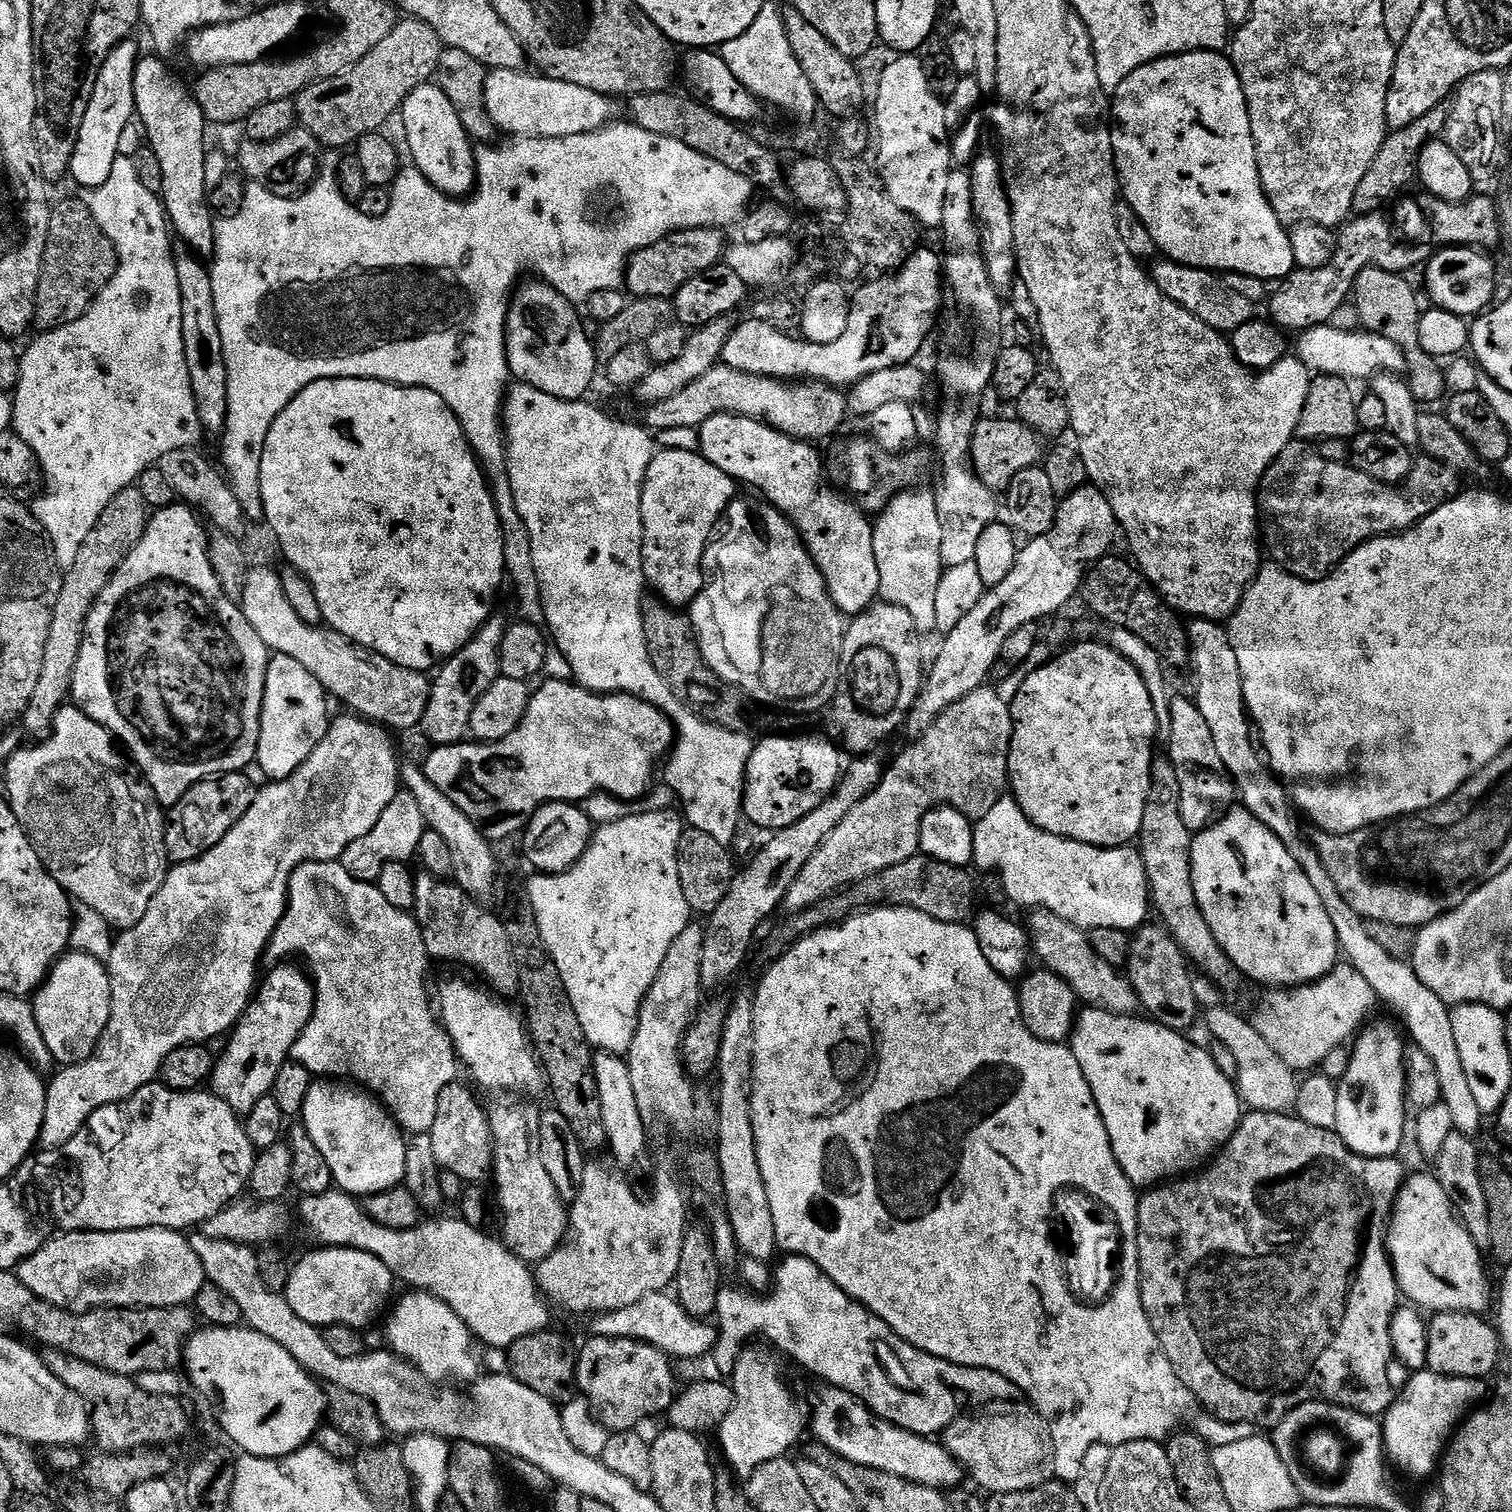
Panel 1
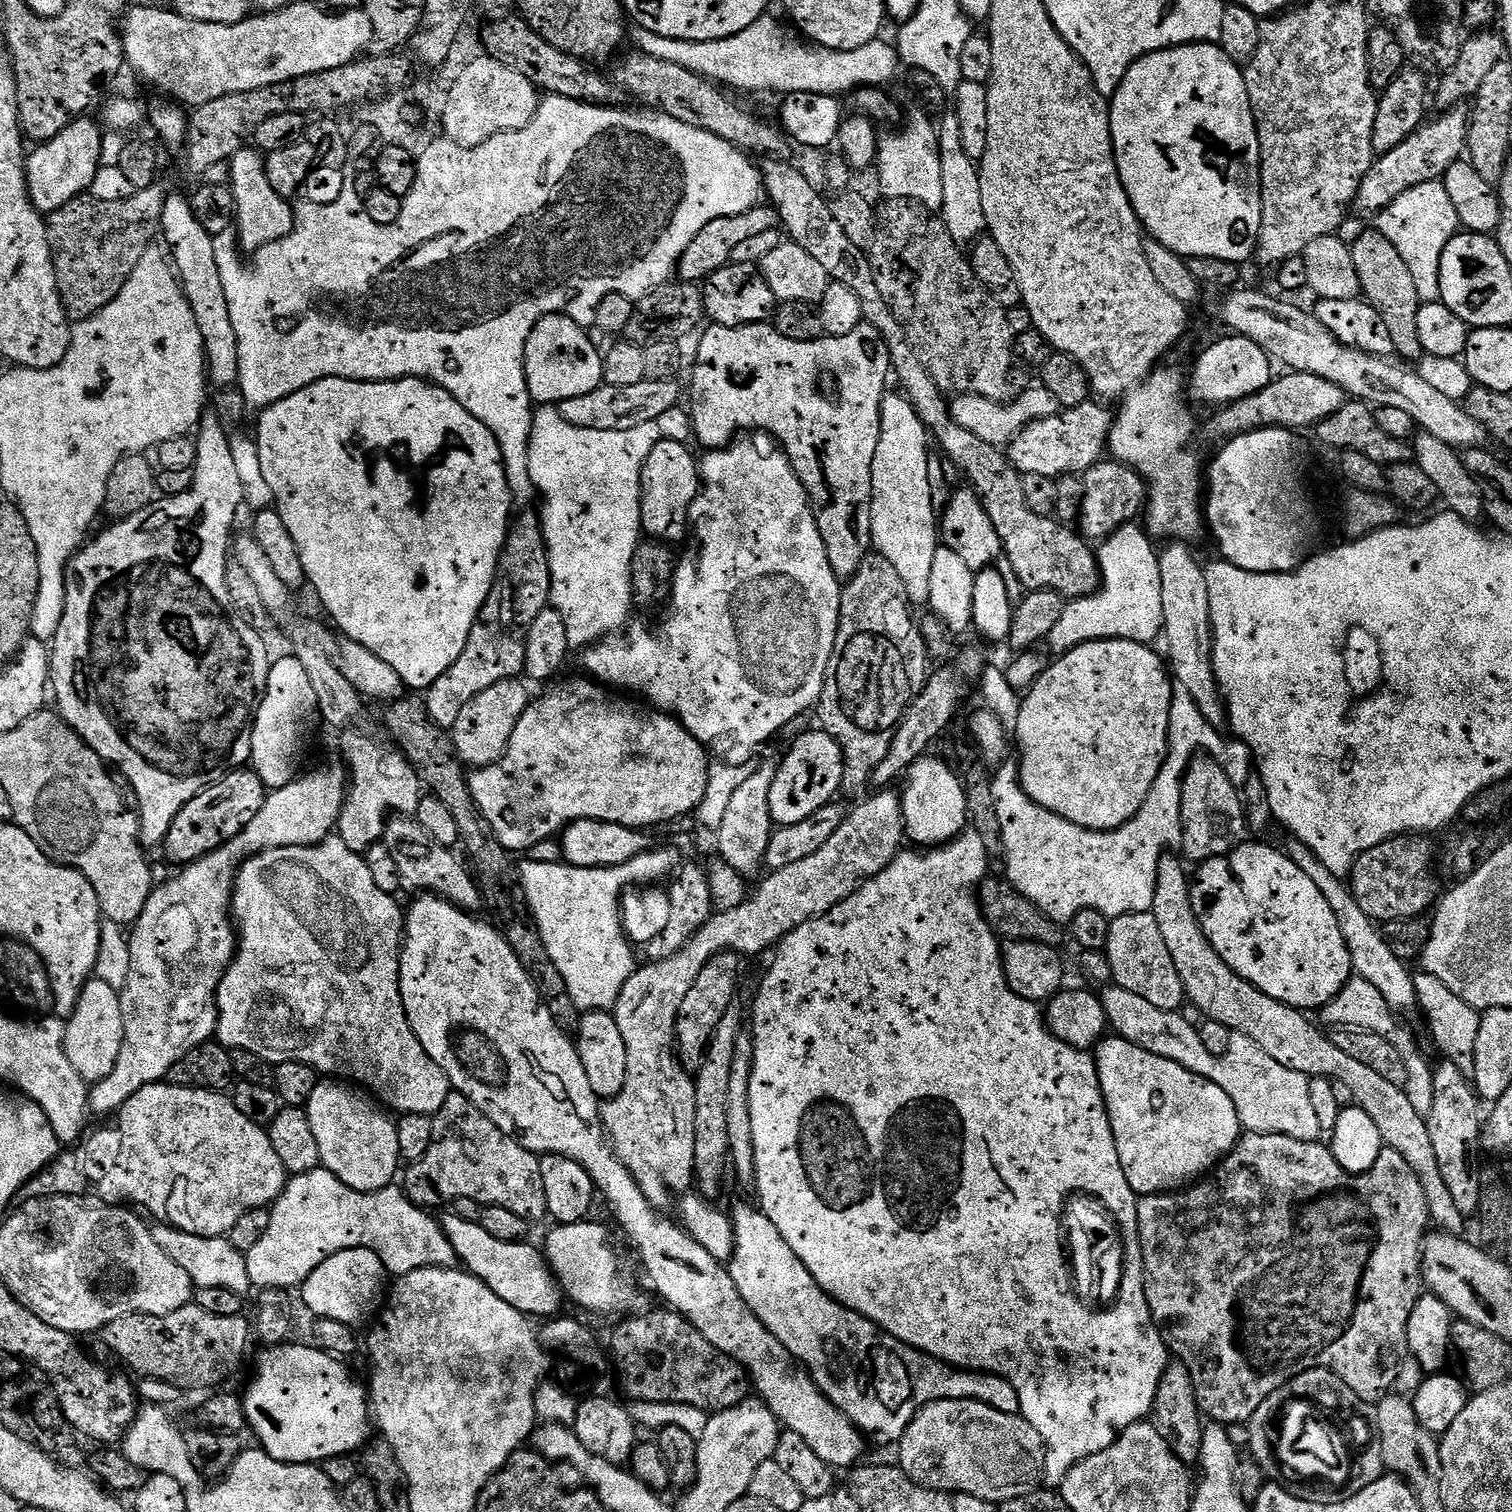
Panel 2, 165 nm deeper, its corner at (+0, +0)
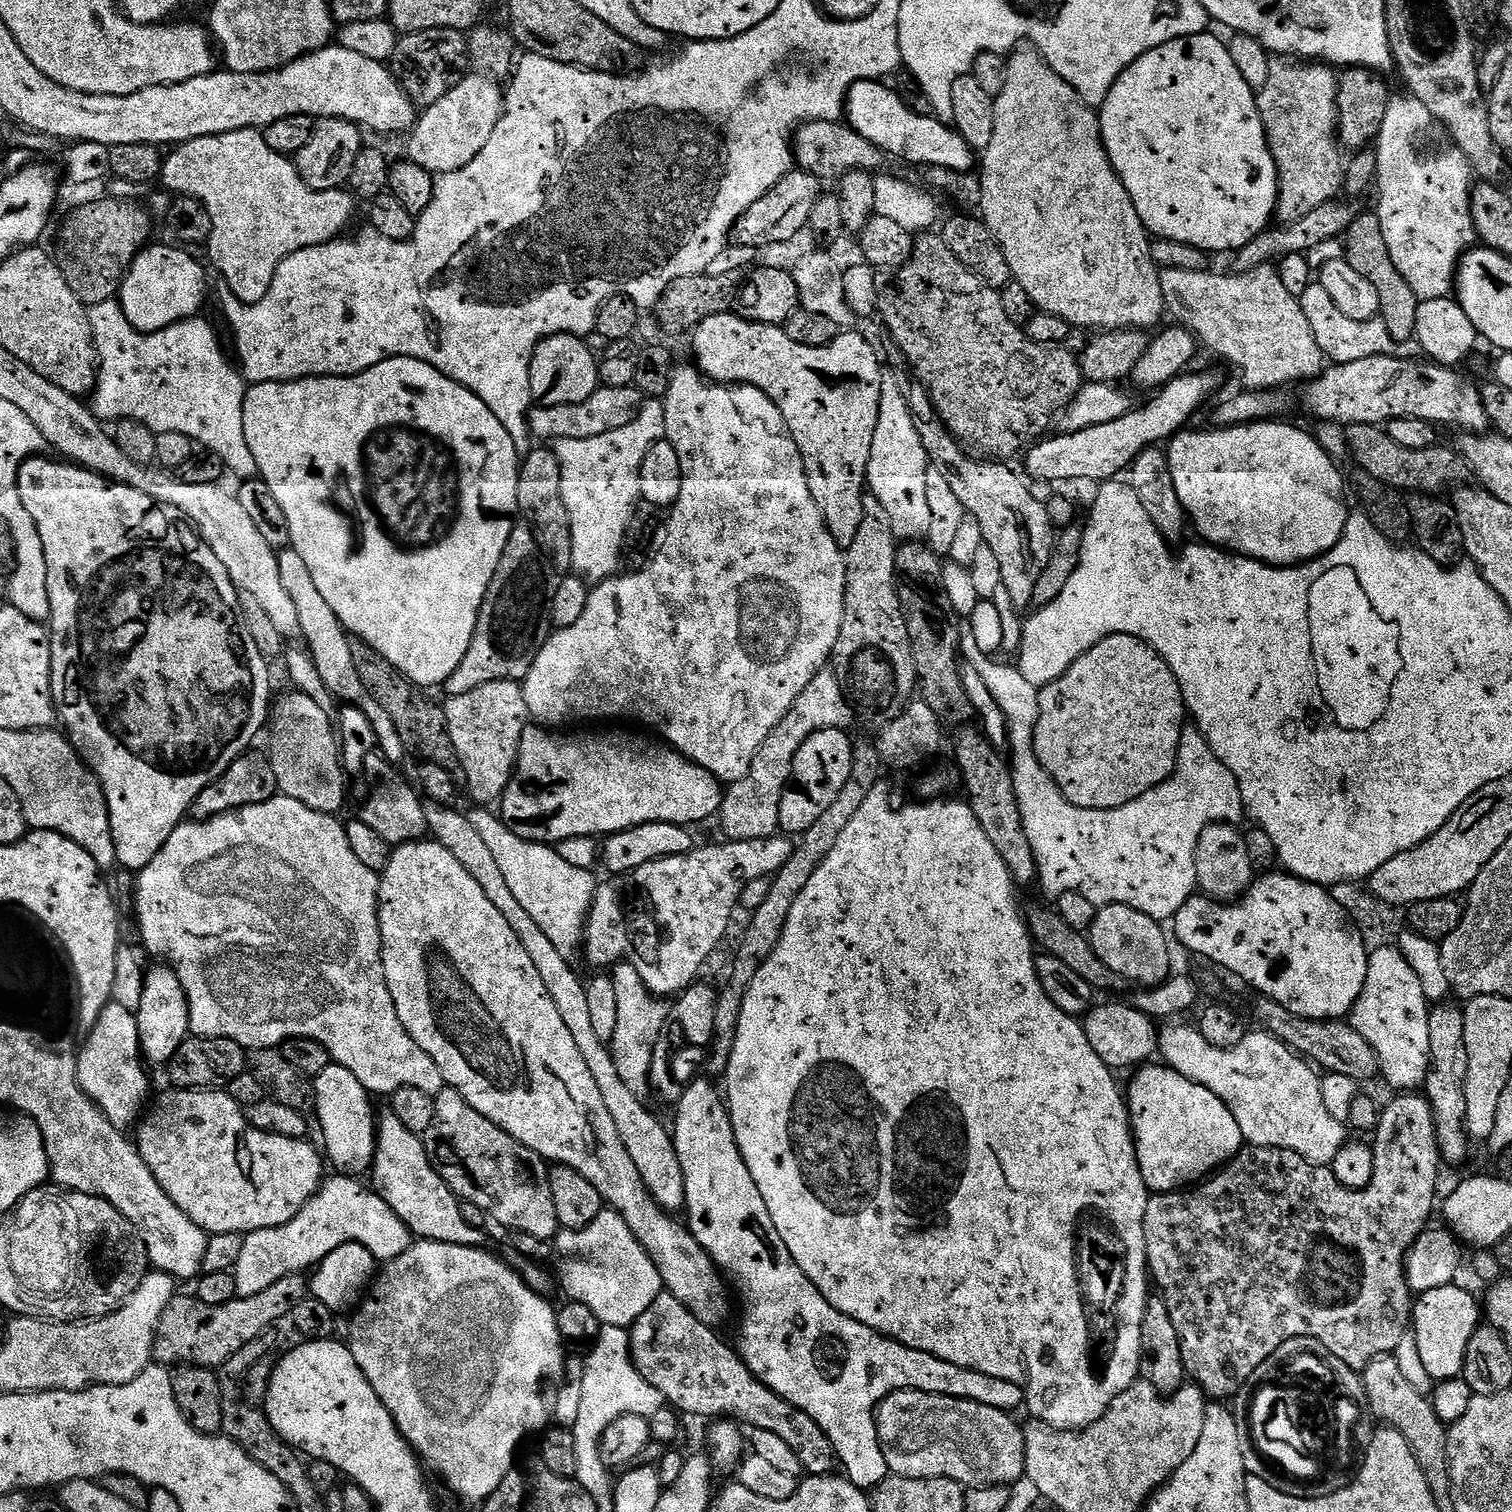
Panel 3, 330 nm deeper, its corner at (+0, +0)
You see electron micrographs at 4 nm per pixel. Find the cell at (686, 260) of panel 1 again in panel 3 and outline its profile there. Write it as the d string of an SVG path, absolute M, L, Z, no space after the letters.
M793 170L783 176L769 192L762 194L732 228L731 239L747 248L763 250L771 244L788 244L808 227L810 210L822 195L822 181L809 172Z

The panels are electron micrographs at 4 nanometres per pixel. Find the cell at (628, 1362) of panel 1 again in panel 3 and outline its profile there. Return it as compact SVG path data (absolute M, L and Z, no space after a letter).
M661 1294L630 1329L632 1363L677 1413L685 1417L727 1418L749 1429L770 1430L798 1454L800 1467L808 1476L833 1475L838 1464L836 1452L818 1422L761 1384L744 1365L741 1353L723 1344L712 1332L715 1331L694 1318L678 1298Z

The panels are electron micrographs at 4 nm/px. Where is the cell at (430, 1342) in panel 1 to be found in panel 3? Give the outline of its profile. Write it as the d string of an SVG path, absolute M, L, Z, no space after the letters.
M420 1240L413 1243L398 1258L387 1261L379 1269L366 1299L359 1305L358 1311L351 1317L352 1329L348 1332L346 1343L354 1354L354 1362L366 1374L374 1394L382 1402L396 1423L397 1430L404 1436L412 1451L416 1453L421 1465L429 1473L444 1479L444 1484L456 1496L461 1496L470 1503L479 1505L488 1500L498 1486L502 1486L502 1478L517 1467L516 1451L524 1444L527 1436L543 1433L549 1427L548 1407L552 1404L552 1395L564 1376L564 1348L562 1337L556 1325L556 1314L553 1305L548 1305L541 1293L525 1284L524 1279L515 1267L503 1264L496 1256L491 1256L481 1247L466 1248L443 1244L433 1240Z

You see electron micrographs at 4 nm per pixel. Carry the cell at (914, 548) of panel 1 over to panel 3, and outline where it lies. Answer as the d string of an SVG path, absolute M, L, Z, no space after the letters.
M885 374L882 378L882 394L878 406L878 426L874 426L874 446L870 446L870 462L868 463L867 491L890 514L892 532L900 542L920 542L925 539L930 530L930 505L926 502L926 474L930 461L922 446L922 438L914 426L914 418L908 409L904 392L900 388L900 380Z

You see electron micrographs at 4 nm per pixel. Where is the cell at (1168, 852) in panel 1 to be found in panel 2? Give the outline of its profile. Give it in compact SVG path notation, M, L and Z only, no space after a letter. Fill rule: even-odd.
M1166 854L1158 862L1158 878L1154 886L1152 917L1158 922L1158 931L1174 958L1174 966L1182 977L1184 994L1189 1005L1193 1004L1204 1020L1222 1022L1235 1035L1258 1042L1274 1062L1282 1062L1286 1070L1298 1070L1298 1074L1318 1080L1340 1081L1349 1086L1354 1104L1366 1112L1380 1132L1385 1147L1402 1155L1410 1165L1410 1170L1418 1175L1418 1182L1425 1191L1429 1221L1439 1230L1461 1237L1465 1232L1466 1217L1451 1197L1446 1182L1439 1173L1438 1158L1431 1145L1427 1119L1418 1114L1411 1105L1404 1089L1391 1085L1385 1077L1379 1076L1370 1066L1348 1057L1338 1046L1334 1046L1331 1035L1323 1027L1315 1028L1307 1020L1305 1013L1289 1004L1262 994L1246 978L1242 978L1210 946L1198 918L1194 914L1192 901L1192 880L1190 872L1184 869L1185 861L1179 855ZM1180 860L1181 861L1180 861ZM1184 863L1184 864L1183 864ZM1323 1030L1325 1032L1323 1032Z

